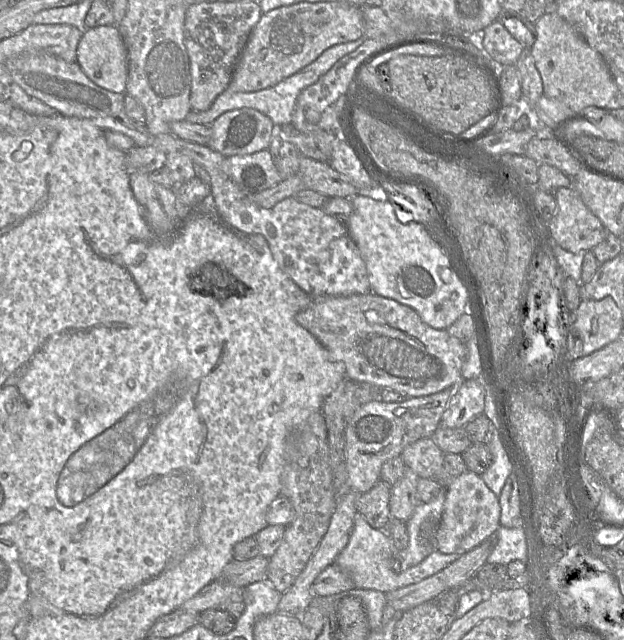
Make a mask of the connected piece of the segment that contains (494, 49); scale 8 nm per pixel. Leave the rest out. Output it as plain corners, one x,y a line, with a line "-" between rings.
500,18
481,32
481,46
492,59
502,65
515,65
524,49
506,29

